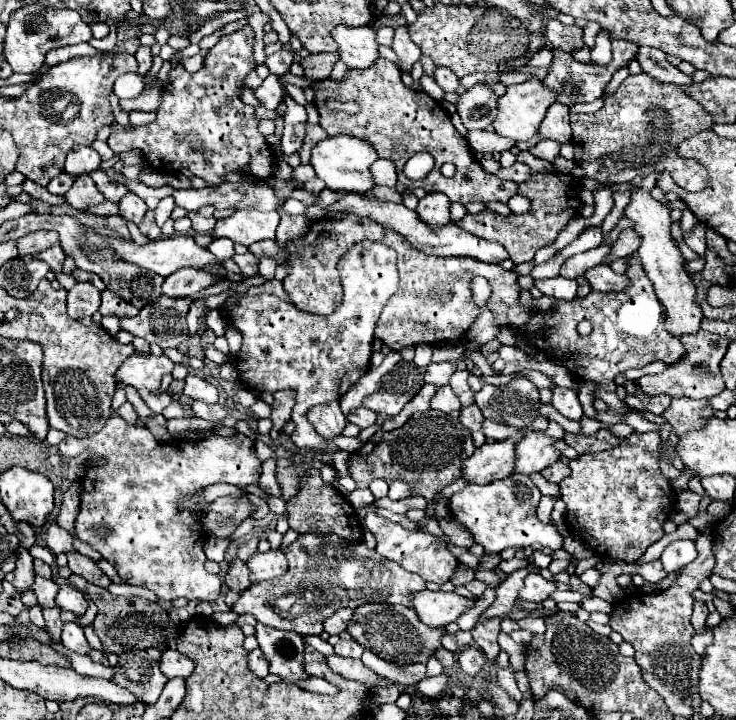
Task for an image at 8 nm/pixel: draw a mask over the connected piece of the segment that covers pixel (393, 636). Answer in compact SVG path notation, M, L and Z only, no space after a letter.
M394 604L360 606L358 610L354 610L348 632L354 636L354 640L360 642L360 646L396 664L414 664L414 662L426 664L428 658L440 648L440 638L444 634L444 630L432 630L426 624L422 624L412 608Z

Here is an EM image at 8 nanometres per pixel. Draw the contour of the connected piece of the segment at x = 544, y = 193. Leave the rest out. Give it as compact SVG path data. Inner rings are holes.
M554 170L554 172L532 172L530 176L532 176L530 180L518 184L518 194L526 196L530 200L528 212L502 216L502 214L484 210L480 214L466 214L462 220L456 222L460 228L468 230L470 234L474 234L478 238L486 238L486 240L506 246L514 264L530 262L538 248L552 244L556 240L556 236L564 230L564 226L574 216L578 216L578 212L582 208L582 200L580 200L582 184L572 174ZM560 178L568 178L568 182L564 182Z

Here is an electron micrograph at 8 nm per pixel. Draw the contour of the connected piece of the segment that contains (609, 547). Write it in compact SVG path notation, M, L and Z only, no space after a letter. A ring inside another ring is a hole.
M634 432L624 444L596 454L580 454L570 460L572 474L560 482L562 500L566 502L566 522L572 534L578 534L586 546L598 554L608 554L624 562L638 562L646 548L664 536L662 524L674 512L674 494L670 482L662 476L658 468L658 450L661 438L658 432Z

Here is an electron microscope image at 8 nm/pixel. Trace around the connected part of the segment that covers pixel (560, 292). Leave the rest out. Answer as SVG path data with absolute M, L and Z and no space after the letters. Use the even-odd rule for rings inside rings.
M544 278L544 280L536 280L534 286L544 294L544 296L552 296L552 298L562 298L562 300L574 300L576 298L576 280L570 278Z

